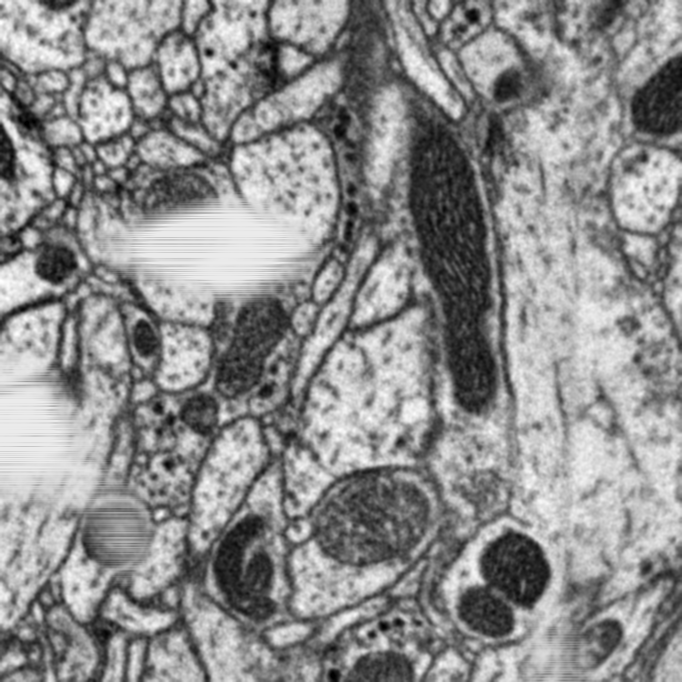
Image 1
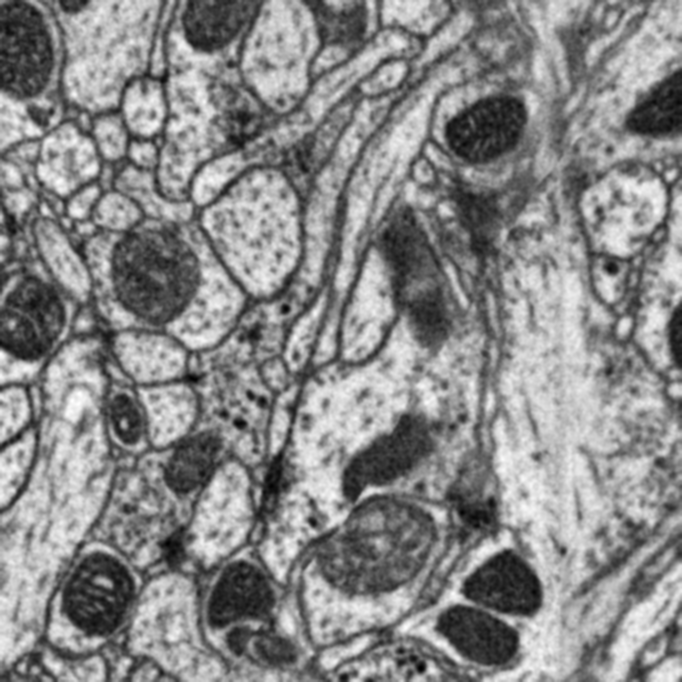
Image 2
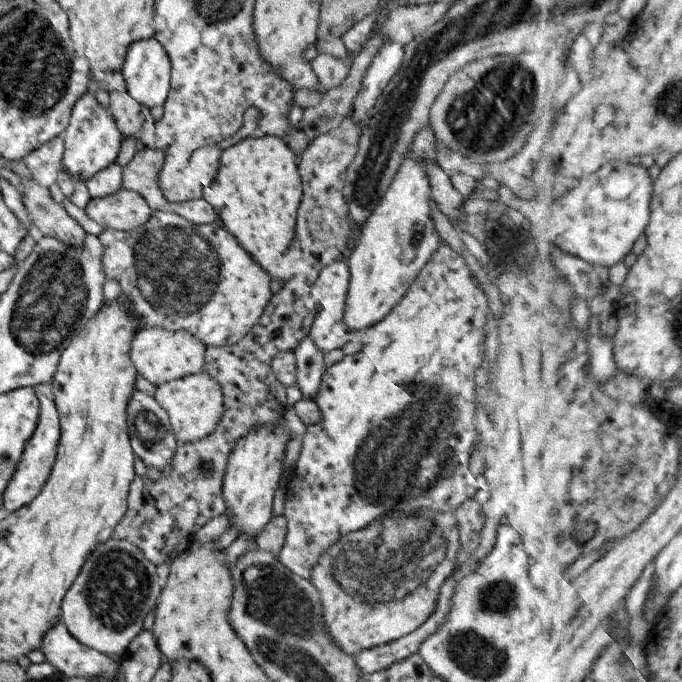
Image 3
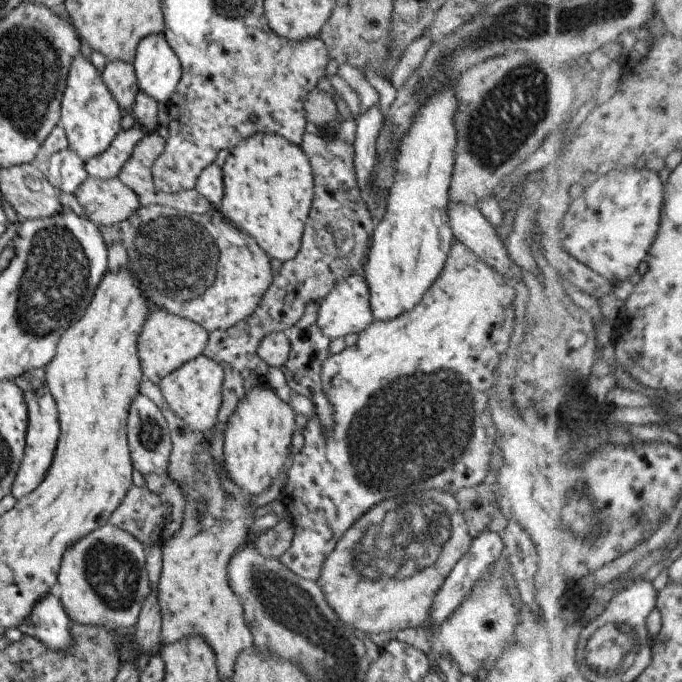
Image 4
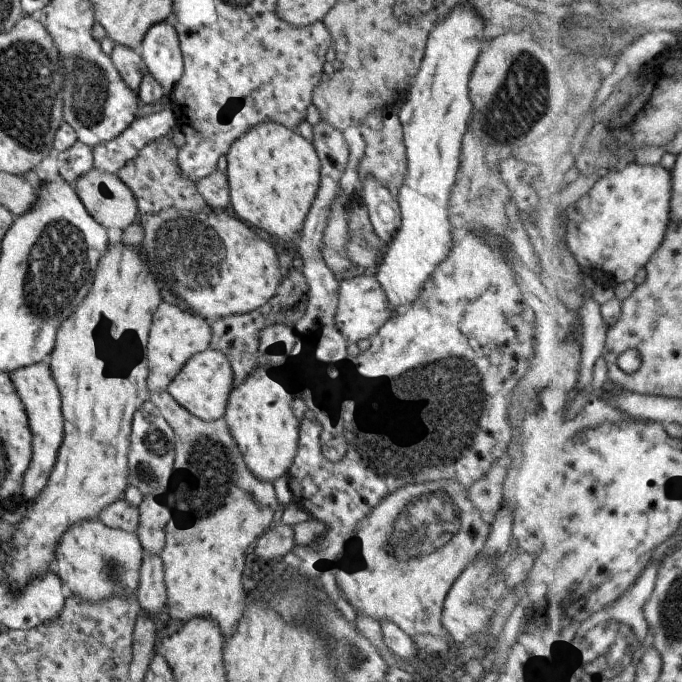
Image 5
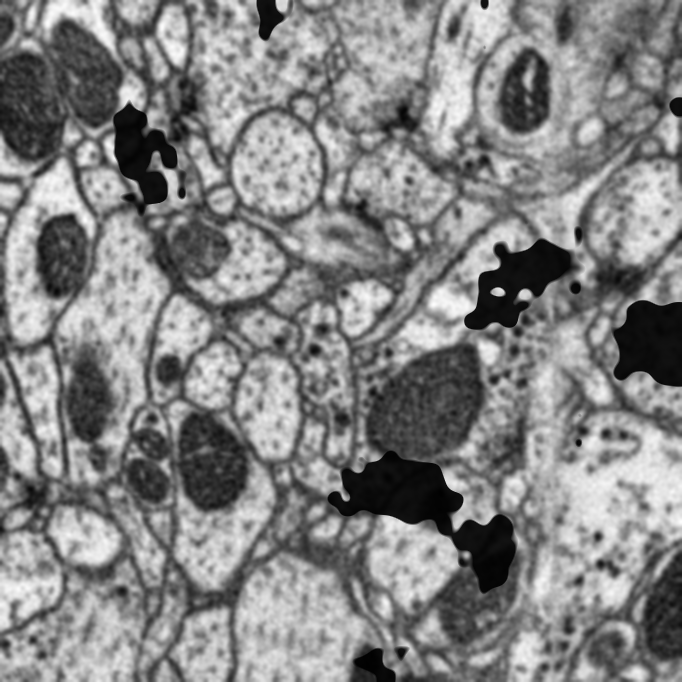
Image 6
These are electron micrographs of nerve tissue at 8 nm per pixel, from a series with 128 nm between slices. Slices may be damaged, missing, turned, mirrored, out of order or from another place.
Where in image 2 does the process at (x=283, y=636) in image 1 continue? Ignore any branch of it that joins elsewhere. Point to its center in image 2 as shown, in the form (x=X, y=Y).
(x=328, y=660)

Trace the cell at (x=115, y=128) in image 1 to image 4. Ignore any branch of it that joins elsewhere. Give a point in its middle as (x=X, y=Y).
(x=92, y=117)

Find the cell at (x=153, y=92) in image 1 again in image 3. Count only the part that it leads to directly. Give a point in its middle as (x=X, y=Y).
(x=126, y=106)

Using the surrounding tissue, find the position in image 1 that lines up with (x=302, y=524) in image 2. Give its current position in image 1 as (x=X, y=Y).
(x=323, y=467)

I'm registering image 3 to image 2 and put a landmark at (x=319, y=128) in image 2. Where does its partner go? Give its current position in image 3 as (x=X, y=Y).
(x=318, y=108)

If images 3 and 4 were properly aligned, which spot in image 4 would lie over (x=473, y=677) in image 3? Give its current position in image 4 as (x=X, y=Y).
(x=465, y=668)

